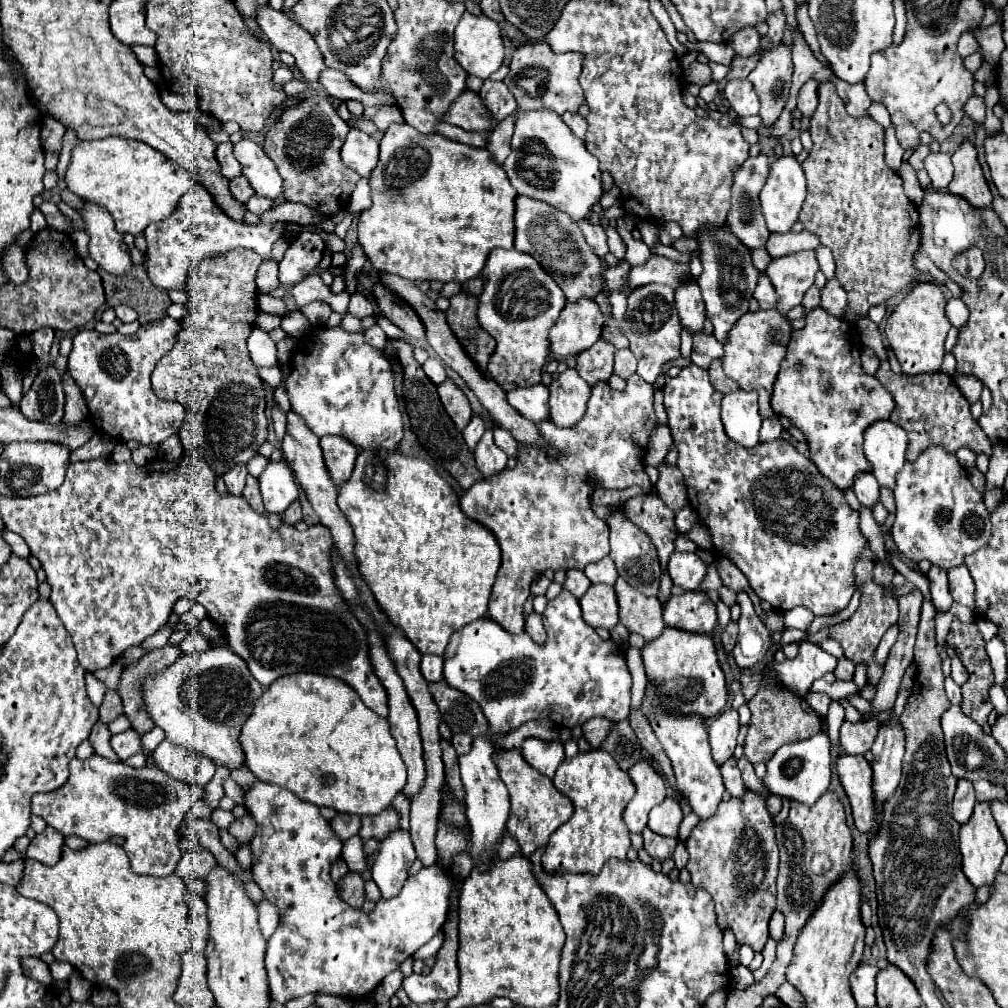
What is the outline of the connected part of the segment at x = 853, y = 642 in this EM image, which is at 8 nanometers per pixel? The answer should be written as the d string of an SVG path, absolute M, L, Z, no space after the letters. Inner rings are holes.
M866 548L860 556L858 556L858 562L854 564L854 582L856 582L856 590L860 590L860 606L858 610L844 622L840 624L834 624L828 628L828 636L832 640L838 640L842 650L844 650L844 656L848 660L852 660L854 664L864 664L866 666L866 676L868 676L868 684L870 686L876 686L880 676L882 676L882 670L884 666L878 664L874 660L874 652L878 648L878 642L882 638L882 634L898 622L898 600L894 598L892 592L886 590L886 586L882 584L876 584L874 582L874 574L872 574L872 568L874 568L876 560L874 560L874 554L870 552L870 548Z

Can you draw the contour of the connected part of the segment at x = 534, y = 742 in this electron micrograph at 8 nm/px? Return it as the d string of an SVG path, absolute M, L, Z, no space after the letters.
M526 738L520 746L520 752L532 768L546 774L548 778L554 776L556 768L564 760L564 746L560 744L560 740L546 742L540 738Z

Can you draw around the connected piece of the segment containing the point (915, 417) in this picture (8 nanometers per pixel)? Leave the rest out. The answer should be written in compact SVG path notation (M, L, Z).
M860 318L860 322L856 326L858 326L862 344L872 348L882 362L876 372L876 378L884 384L884 388L896 400L896 408L892 410L890 420L908 432L908 452L906 452L908 462L914 462L930 446L944 446L950 454L956 454L956 450L966 446L974 454L992 456L992 444L990 444L988 436L984 436L982 428L970 416L968 400L960 394L958 386L954 384L954 380L948 374L942 374L942 372L918 374L918 376L894 374L886 360L886 348L882 346L878 324L874 324L870 318Z

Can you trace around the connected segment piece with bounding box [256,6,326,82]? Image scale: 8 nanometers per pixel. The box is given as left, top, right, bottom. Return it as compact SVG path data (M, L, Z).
M262 6L256 10L256 22L266 36L266 40L276 48L294 56L296 66L306 82L318 82L320 72L326 68L322 54L304 28L292 22L284 12L272 6Z

